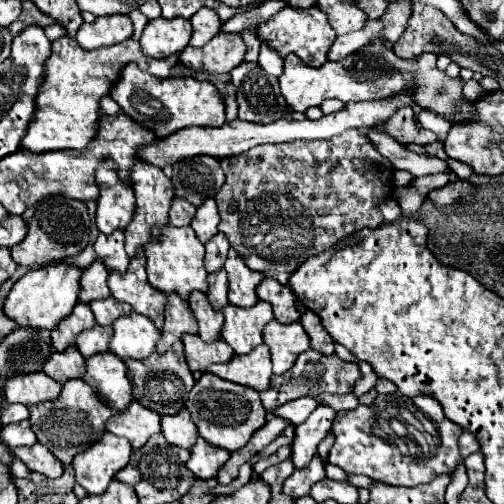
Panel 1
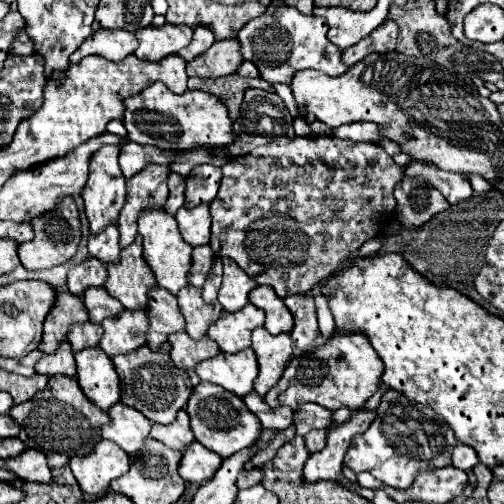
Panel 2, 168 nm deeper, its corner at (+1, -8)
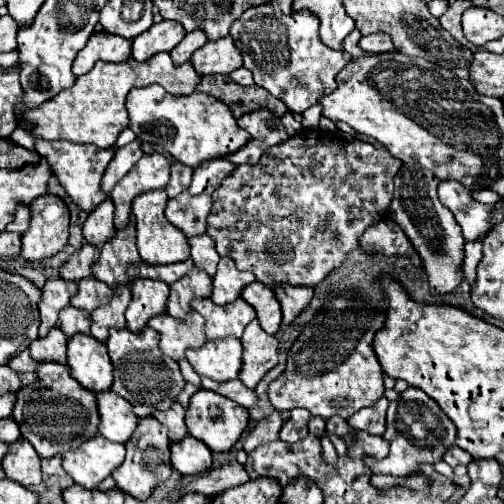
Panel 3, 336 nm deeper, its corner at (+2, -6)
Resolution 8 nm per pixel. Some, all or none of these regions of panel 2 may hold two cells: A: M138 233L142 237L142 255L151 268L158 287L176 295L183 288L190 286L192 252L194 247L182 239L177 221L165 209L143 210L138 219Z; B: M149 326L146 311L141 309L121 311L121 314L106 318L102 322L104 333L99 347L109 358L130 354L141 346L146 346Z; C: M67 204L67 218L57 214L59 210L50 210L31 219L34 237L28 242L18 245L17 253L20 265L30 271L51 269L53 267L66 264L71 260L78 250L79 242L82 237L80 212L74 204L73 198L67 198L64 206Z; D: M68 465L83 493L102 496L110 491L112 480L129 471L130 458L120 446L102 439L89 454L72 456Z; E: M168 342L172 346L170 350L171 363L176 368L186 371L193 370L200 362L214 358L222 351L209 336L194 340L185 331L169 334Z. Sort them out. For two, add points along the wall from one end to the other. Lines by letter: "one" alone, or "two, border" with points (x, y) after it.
A: one
B: one
C: one
D: one
E: one

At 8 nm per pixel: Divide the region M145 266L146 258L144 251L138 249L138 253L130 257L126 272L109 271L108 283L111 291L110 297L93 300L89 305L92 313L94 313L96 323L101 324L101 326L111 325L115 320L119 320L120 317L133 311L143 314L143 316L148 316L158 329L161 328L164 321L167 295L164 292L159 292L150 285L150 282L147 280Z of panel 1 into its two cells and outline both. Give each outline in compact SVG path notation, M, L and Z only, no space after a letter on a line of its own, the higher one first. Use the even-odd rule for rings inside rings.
M138 249L138 253L130 257L126 272L109 271L111 296L115 300L130 304L133 312L148 316L160 329L164 321L167 295L150 285L145 266L144 251Z
M113 296L90 302L90 309L94 313L95 321L101 326L111 325L115 320L132 311L130 304L115 300Z

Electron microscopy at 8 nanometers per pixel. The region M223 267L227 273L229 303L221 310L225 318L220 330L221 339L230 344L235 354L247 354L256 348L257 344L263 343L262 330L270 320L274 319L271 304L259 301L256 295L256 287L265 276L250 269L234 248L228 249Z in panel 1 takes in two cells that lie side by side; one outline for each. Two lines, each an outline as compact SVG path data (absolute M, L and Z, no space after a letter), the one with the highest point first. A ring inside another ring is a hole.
M234 248L228 249L224 263L228 279L228 301L239 308L251 308L259 302L256 287L264 274L250 269Z
M264 301L256 302L251 308L228 303L221 311L225 318L220 330L221 339L239 355L251 352L257 344L263 343L262 330L274 319L271 304Z

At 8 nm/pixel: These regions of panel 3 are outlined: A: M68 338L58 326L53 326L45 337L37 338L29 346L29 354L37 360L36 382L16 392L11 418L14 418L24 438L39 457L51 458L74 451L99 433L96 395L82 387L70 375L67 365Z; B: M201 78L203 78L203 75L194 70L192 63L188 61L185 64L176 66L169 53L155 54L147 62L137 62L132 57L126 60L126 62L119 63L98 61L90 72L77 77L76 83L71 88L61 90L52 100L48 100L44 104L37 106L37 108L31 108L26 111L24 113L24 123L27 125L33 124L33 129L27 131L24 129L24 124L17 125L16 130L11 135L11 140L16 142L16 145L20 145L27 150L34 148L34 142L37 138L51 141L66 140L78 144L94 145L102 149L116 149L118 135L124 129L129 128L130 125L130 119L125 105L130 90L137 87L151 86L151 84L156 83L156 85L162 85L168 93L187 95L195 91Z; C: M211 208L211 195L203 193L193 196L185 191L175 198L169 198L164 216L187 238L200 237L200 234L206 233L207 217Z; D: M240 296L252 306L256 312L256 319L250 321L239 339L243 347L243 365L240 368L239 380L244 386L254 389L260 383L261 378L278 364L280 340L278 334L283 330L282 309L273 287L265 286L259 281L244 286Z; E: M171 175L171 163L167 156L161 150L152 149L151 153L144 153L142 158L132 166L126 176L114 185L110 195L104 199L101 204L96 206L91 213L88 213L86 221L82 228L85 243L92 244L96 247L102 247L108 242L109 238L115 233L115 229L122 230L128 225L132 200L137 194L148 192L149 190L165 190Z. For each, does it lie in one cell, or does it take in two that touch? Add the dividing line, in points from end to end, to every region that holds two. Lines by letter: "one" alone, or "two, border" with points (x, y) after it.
A: two, border (39, 363), (55, 361), (66, 365)
B: one
C: one
D: two, border (256, 318), (259, 325), (265, 331), (277, 335)
E: two, border (109, 196), (114, 207), (112, 222), (115, 228)

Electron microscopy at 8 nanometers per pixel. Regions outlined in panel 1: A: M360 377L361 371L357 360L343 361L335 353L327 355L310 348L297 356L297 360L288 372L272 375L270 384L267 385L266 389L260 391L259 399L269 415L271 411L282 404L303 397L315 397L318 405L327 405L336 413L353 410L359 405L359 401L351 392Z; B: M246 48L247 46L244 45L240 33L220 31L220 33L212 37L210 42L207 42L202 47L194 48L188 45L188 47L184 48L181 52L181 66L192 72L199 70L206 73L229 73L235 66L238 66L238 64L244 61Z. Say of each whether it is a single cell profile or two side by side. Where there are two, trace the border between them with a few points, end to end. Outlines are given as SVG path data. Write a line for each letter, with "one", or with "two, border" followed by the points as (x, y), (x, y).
A: two, border (350, 393), (327, 393), (314, 396)
B: one

